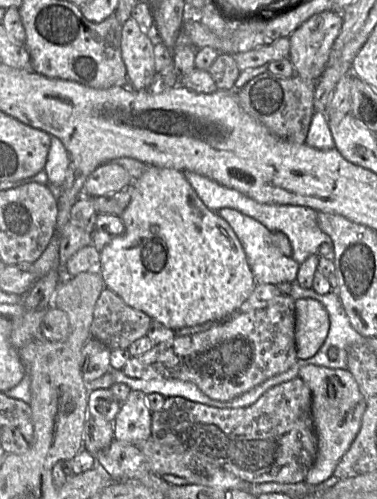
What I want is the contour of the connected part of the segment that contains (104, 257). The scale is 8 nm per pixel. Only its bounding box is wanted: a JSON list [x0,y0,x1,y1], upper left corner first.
[99,165,256,330]

